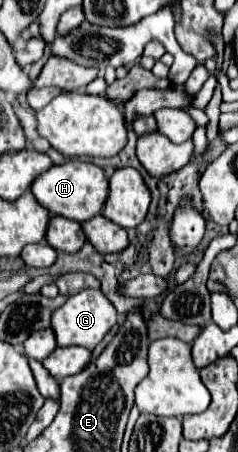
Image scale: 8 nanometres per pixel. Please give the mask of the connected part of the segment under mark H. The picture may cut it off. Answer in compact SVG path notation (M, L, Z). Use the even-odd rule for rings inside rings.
M69 160L61 166L51 166L47 174L41 174L33 186L31 192L35 194L37 202L47 208L53 216L63 216L75 222L87 222L103 212L107 194L109 194L109 180L105 178L105 172L87 160Z

